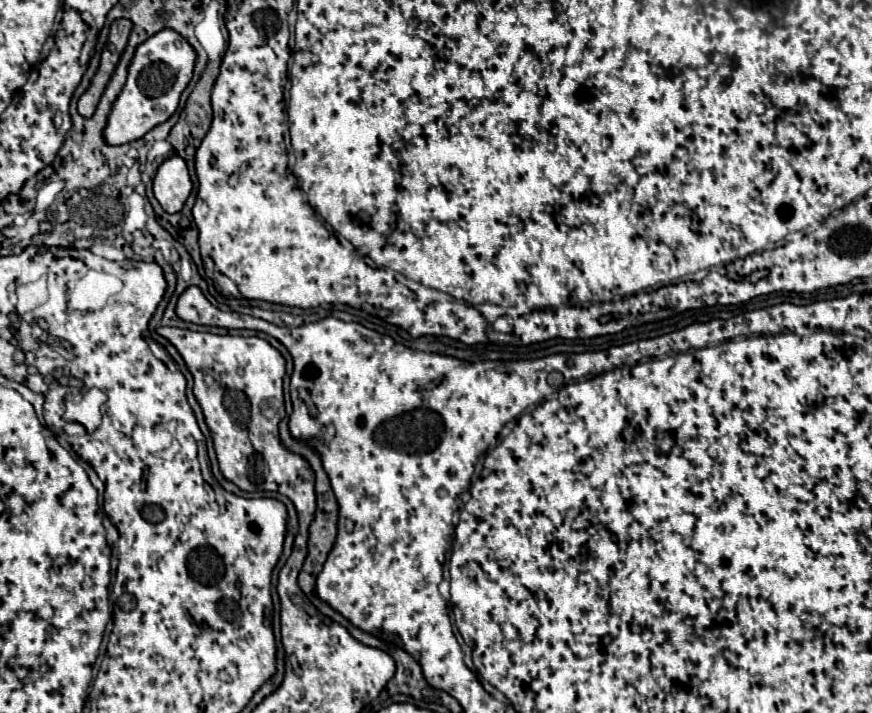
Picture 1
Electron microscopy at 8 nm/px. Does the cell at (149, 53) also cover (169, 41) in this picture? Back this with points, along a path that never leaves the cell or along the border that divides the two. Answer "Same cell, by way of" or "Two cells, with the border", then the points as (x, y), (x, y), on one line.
Same cell, by way of (154, 44)

